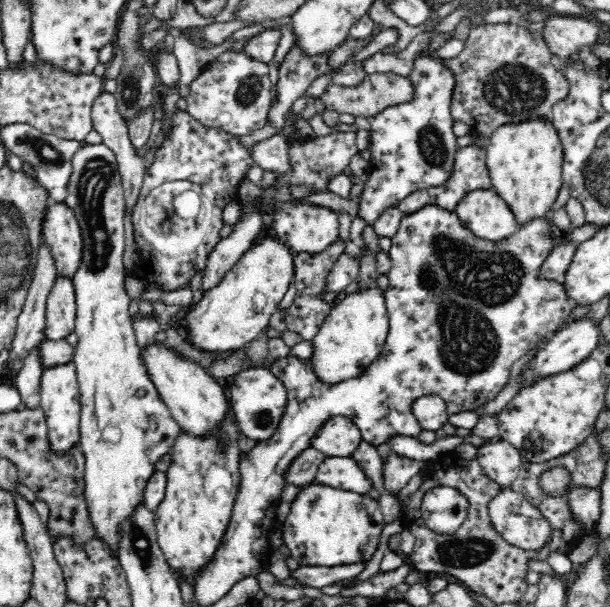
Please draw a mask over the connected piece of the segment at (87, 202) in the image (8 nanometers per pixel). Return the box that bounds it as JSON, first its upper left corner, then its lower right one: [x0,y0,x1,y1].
[65,144,182,560]

